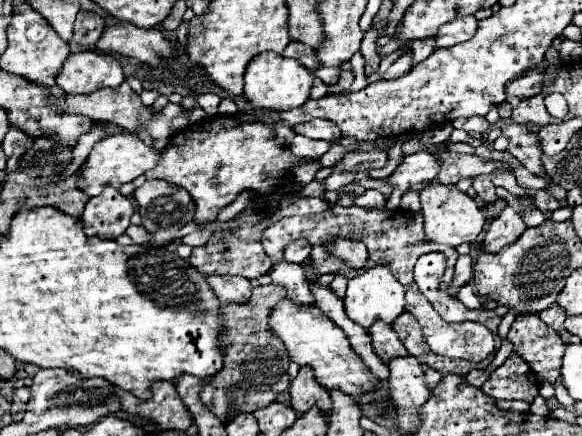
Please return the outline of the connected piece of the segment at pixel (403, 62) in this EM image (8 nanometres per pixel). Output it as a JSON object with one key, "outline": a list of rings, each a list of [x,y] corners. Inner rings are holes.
{"outline":[[[402,52],[400,56],[398,56],[398,60],[386,70],[386,74],[380,74],[376,72],[376,74],[372,74],[372,76],[368,77],[368,83],[376,82],[378,80],[390,80],[398,78],[398,76],[404,76],[404,74],[408,74],[410,72],[410,68],[412,68],[412,52]]]}

